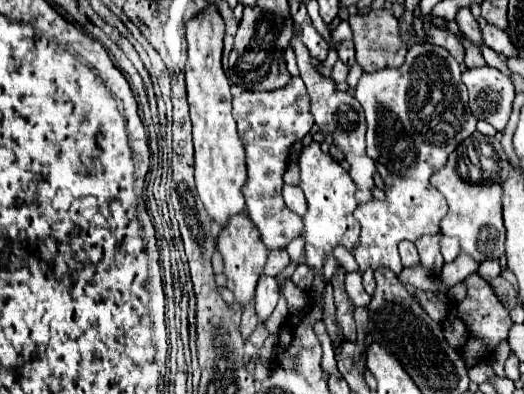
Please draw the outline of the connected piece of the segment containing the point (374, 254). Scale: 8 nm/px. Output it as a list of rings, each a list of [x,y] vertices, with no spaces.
[[[414,43],[410,45],[406,61],[400,67],[364,73],[356,85],[354,97],[360,101],[368,123],[366,151],[376,163],[376,169],[386,185],[386,201],[370,201],[354,211],[354,217],[360,223],[360,243],[354,251],[354,257],[362,273],[368,267],[390,267],[396,275],[400,275],[403,266],[398,243],[402,239],[416,241],[422,235],[440,233],[440,221],[448,213],[448,207],[446,199],[442,199],[442,195],[430,183],[430,175],[434,169],[442,167],[450,151],[454,151],[454,147],[458,147],[458,143],[462,143],[462,139],[472,135],[476,129],[476,117],[468,107],[468,93],[466,85],[460,81],[460,73],[458,61],[444,47],[432,43]]]

